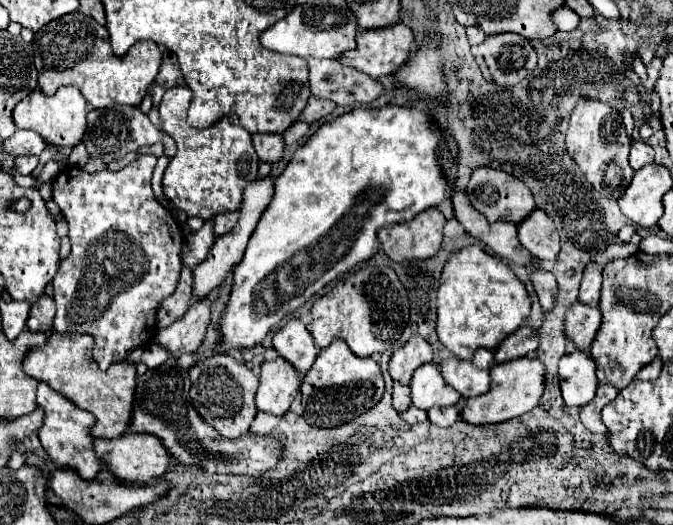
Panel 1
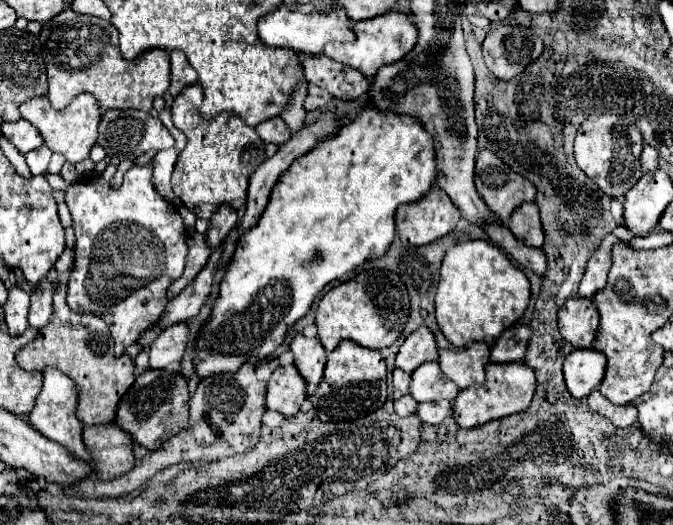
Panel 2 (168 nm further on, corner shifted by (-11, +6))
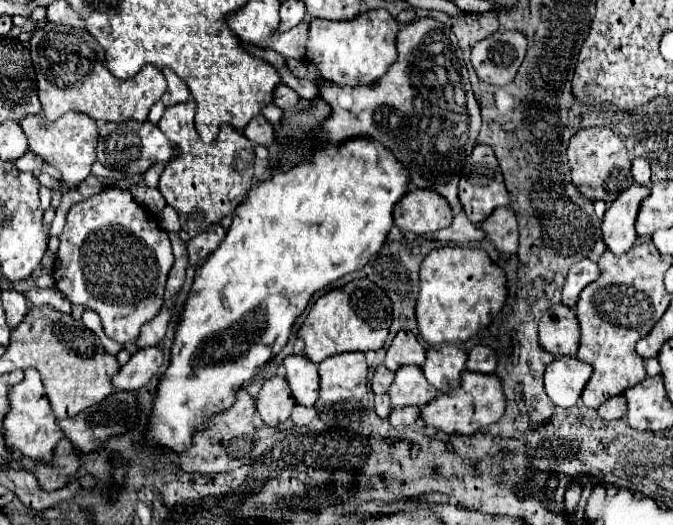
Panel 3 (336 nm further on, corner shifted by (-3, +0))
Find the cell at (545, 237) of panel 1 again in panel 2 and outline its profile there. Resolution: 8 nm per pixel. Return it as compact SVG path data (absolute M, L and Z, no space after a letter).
M521 204L519 208L515 208L515 212L507 220L507 226L513 232L513 236L523 244L541 248L543 230L541 230L539 212L535 204Z

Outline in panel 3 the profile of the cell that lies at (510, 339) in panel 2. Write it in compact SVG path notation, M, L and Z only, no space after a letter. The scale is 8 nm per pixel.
M475 346L469 352L467 370L491 374L497 368L497 352L491 346Z

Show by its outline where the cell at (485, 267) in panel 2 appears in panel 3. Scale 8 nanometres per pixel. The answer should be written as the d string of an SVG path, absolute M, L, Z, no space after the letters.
M445 246L431 250L421 264L421 286L417 298L417 324L423 340L431 346L441 346L443 342L467 342L481 328L487 328L493 322L493 316L501 312L507 302L507 278L505 272L487 256L481 248L465 248L465 246Z

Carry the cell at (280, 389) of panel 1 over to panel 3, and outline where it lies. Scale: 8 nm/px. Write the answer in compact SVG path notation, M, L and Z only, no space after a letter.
M273 376L273 378L265 380L263 388L259 390L259 394L255 398L255 404L257 404L257 412L259 412L261 420L267 426L277 426L277 424L283 424L291 416L295 398L293 398L285 378Z

